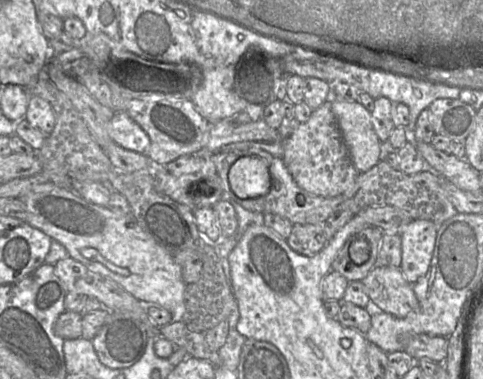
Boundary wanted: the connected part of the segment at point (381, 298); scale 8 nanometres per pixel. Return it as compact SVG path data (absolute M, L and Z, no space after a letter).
M375 266L362 280L365 292L383 312L398 318L404 318L411 312L418 312L419 302L410 284L399 268Z

